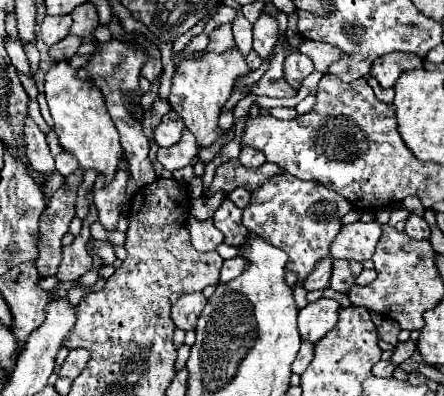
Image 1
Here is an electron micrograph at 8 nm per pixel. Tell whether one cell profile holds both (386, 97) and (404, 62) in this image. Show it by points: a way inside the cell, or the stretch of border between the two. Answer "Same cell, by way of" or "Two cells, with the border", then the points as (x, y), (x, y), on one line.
Two cells, with the border (370, 76), (373, 76), (375, 79), (377, 79), (381, 87), (393, 88)

